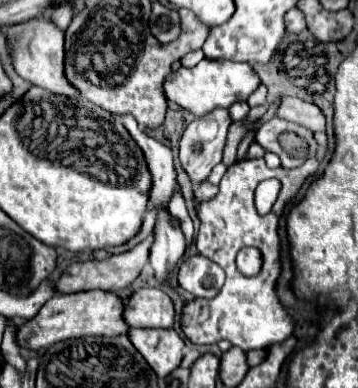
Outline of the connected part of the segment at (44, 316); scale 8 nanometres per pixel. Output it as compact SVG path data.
M89 290L89 292L75 292L75 294L57 294L41 308L41 312L33 320L19 326L17 340L21 346L39 350L39 348L49 348L55 342L81 338L81 336L115 338L129 332L129 324L123 318L123 308L125 302L115 292Z

